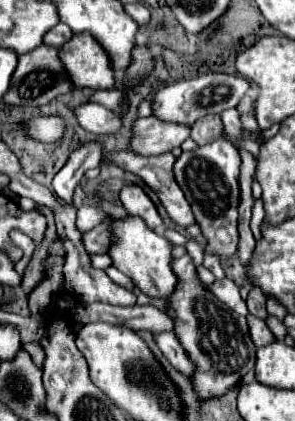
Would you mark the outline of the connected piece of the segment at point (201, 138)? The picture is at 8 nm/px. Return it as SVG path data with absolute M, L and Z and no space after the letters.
M210 115L210 117L202 117L192 125L192 139L198 145L216 141L222 137L222 121L220 115Z

